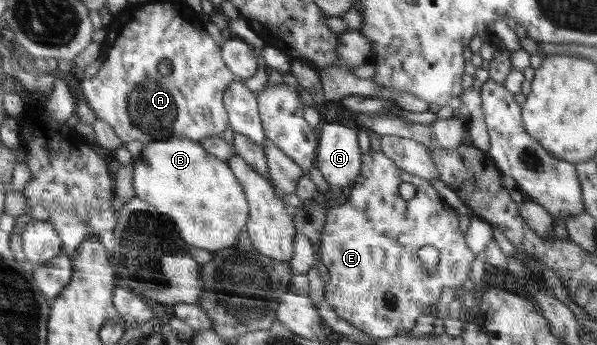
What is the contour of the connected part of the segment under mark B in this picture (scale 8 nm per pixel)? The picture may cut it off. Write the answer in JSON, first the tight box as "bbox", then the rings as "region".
{"bbox":[132,138,249,251],"region":[[[174,138],[152,141],[144,145],[140,154],[133,157],[132,185],[136,197],[147,201],[162,213],[168,213],[174,219],[174,223],[180,229],[180,237],[188,245],[208,249],[208,251],[230,247],[236,243],[241,229],[247,225],[249,205],[240,182],[227,162],[206,151],[200,142]]]}

